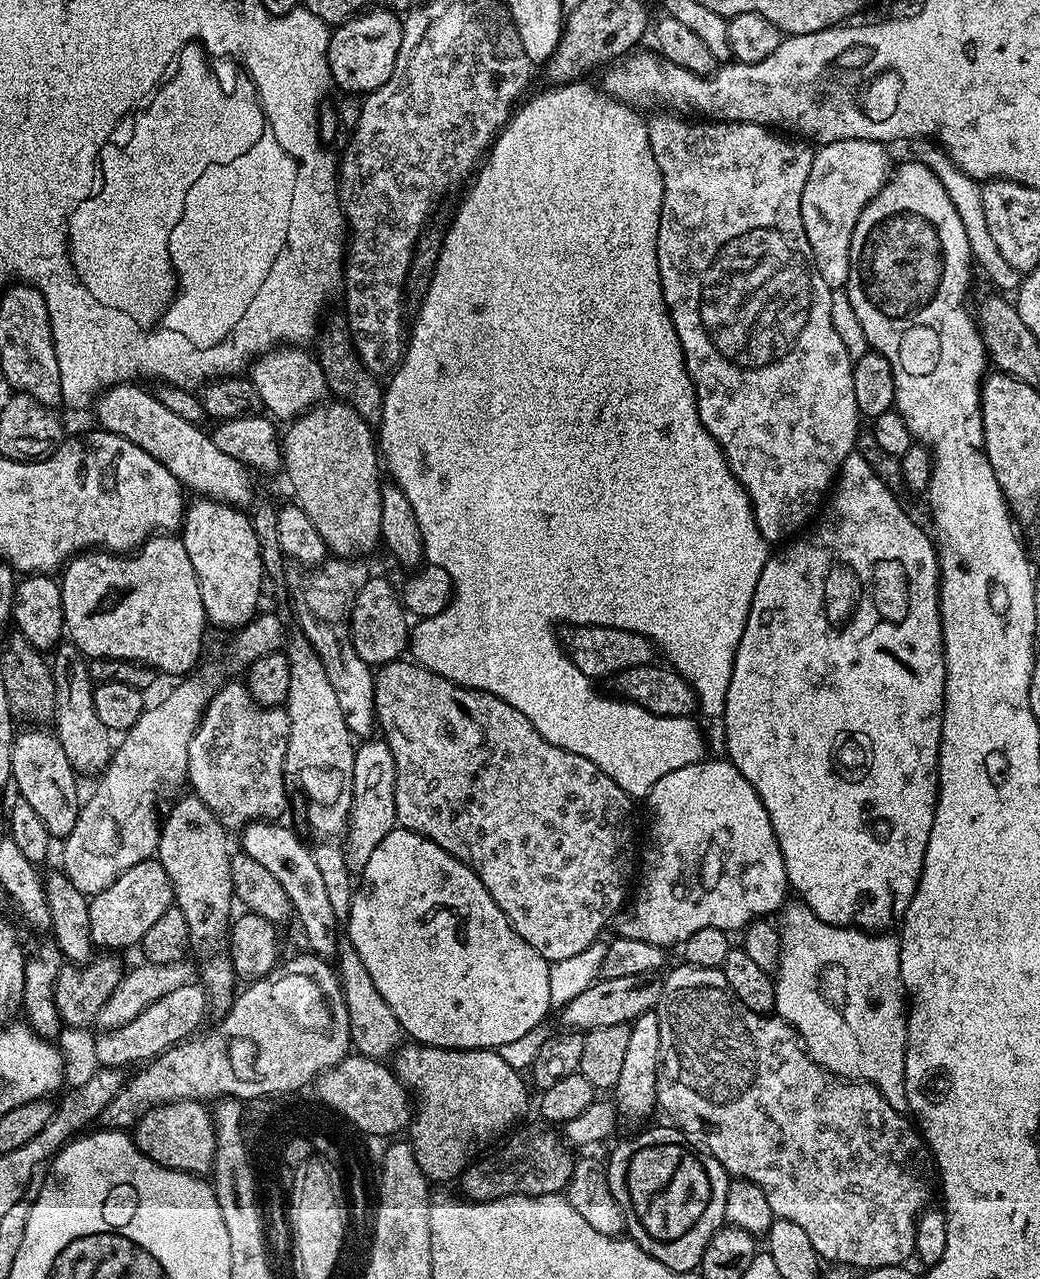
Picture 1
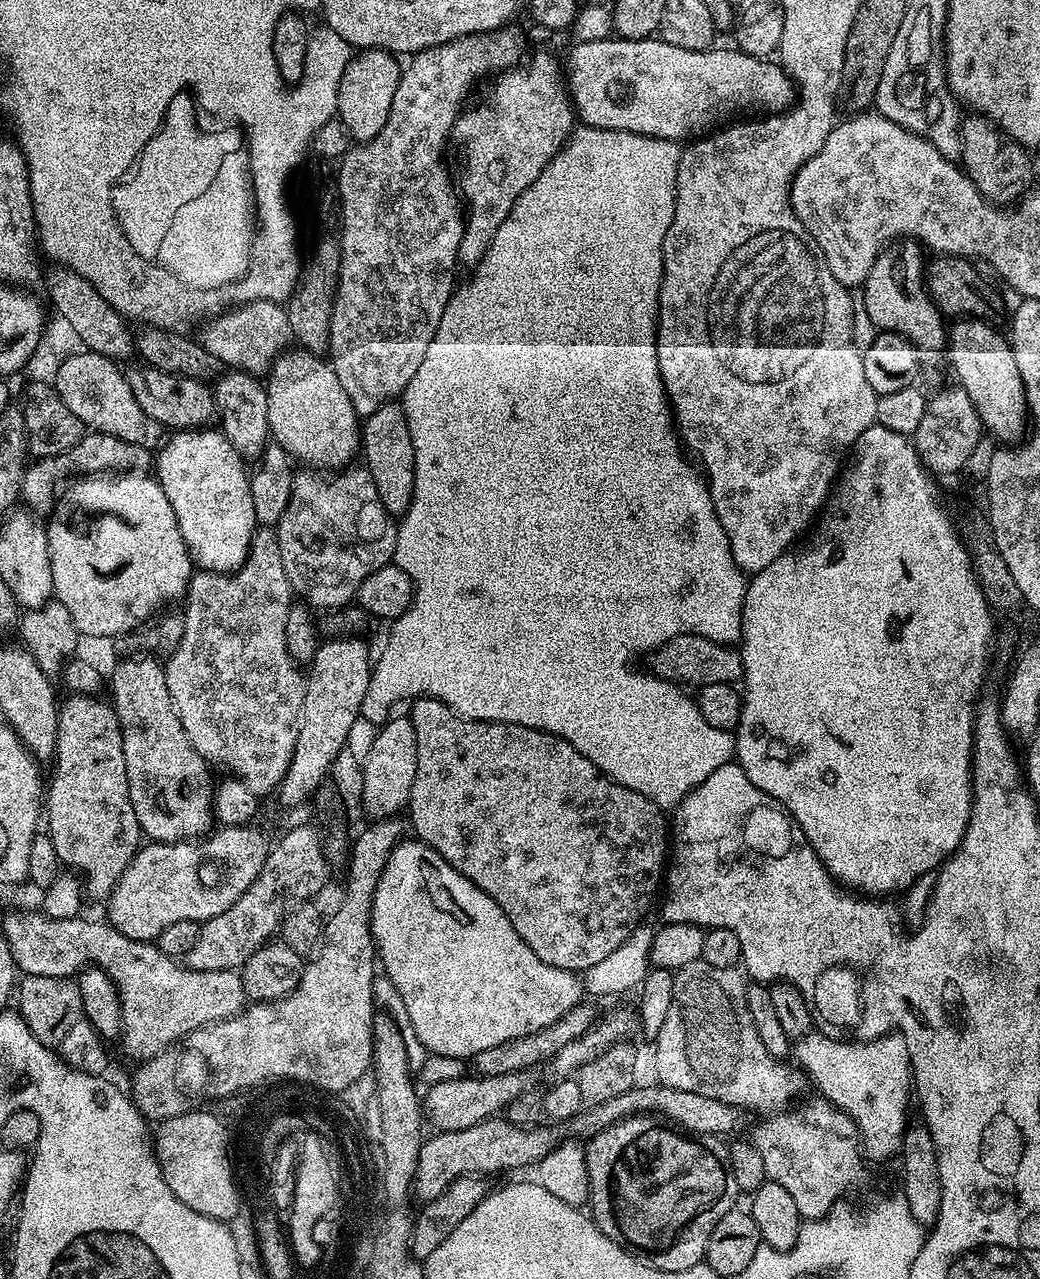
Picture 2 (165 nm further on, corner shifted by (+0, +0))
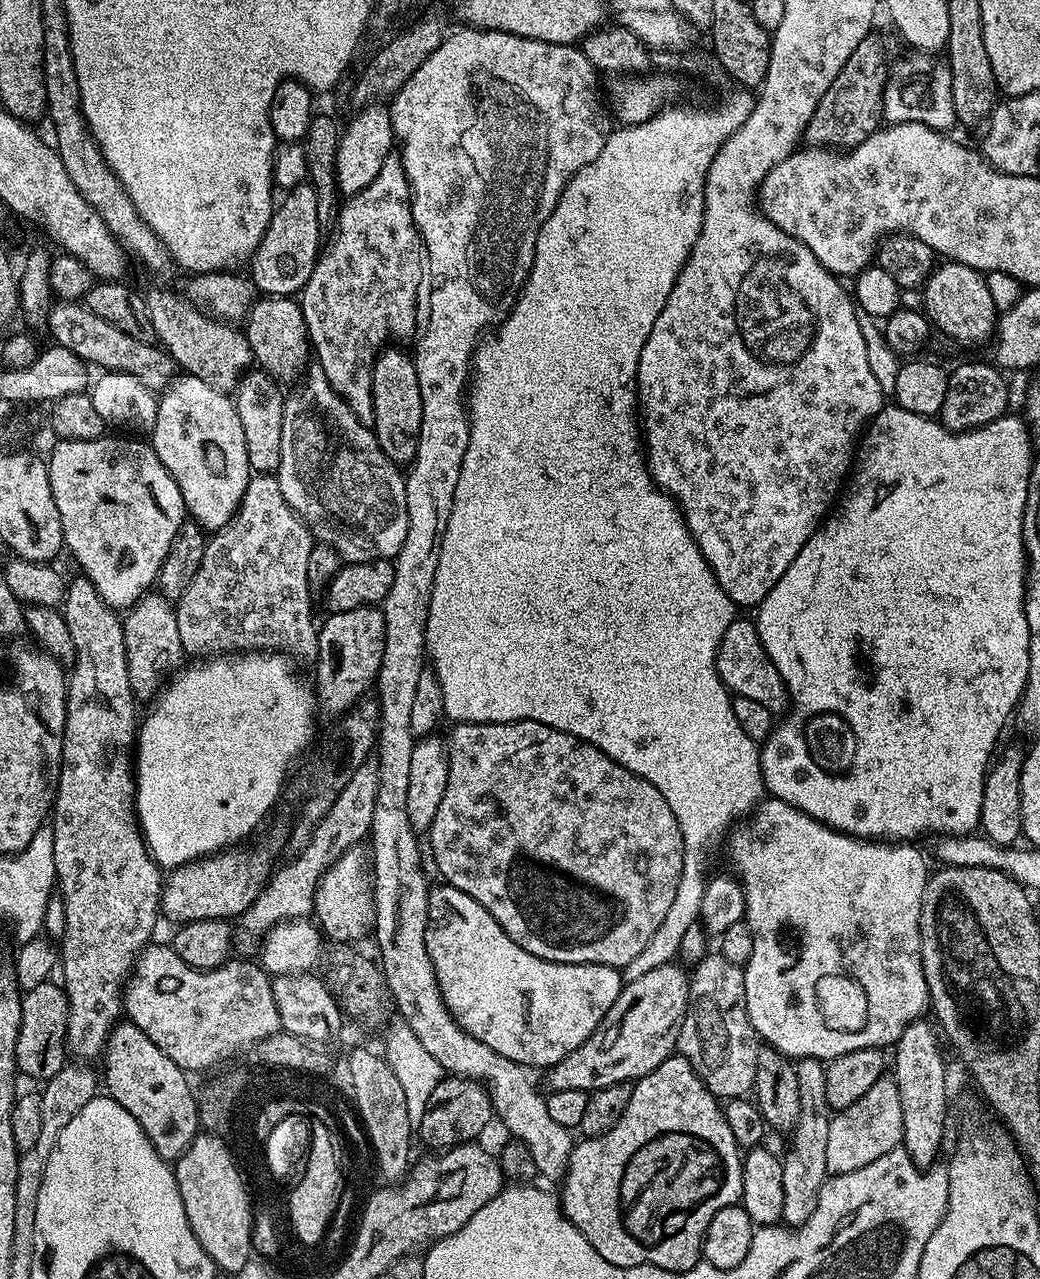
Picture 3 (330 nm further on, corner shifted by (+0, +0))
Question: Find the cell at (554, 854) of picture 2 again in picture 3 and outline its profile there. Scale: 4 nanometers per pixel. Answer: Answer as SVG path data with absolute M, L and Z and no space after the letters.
M516 720L512 724L462 724L457 723L452 733L447 733L448 746L448 781L446 794L442 794L442 802L438 806L438 814L434 814L434 822L426 833L428 844L432 847L432 860L441 872L443 883L462 890L462 894L470 894L474 902L478 902L506 930L506 934L522 950L534 954L543 960L559 964L610 964L622 970L646 947L646 942L654 938L658 926L670 911L674 902L674 894L678 894L678 882L682 878L684 865L684 835L678 826L678 818L674 818L674 810L646 782L646 778L638 778L630 770L626 770L618 762L611 760L602 750L598 750L590 742L582 738L574 738L574 734L566 734L562 730L554 730L542 722L533 720Z

